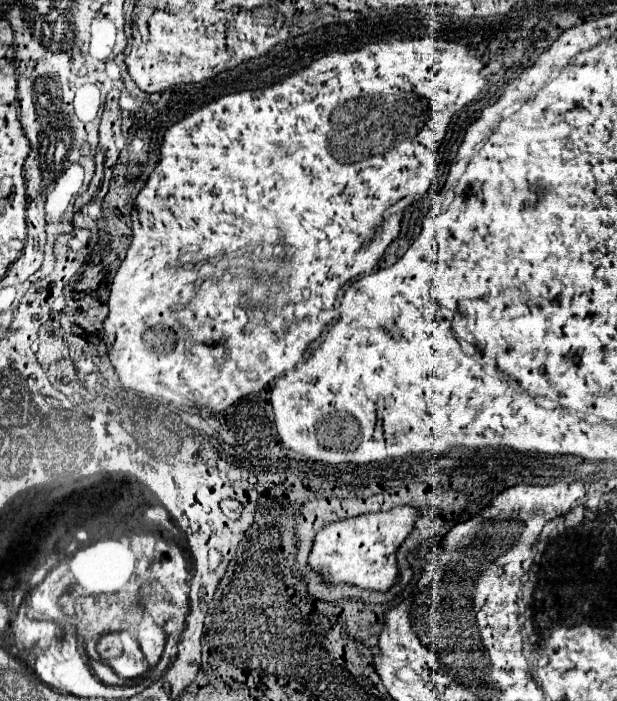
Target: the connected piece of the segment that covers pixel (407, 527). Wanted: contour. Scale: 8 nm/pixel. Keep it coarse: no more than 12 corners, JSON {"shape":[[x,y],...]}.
{"shape":[[418,512],[328,524],[308,562],[332,584],[388,590]]}

